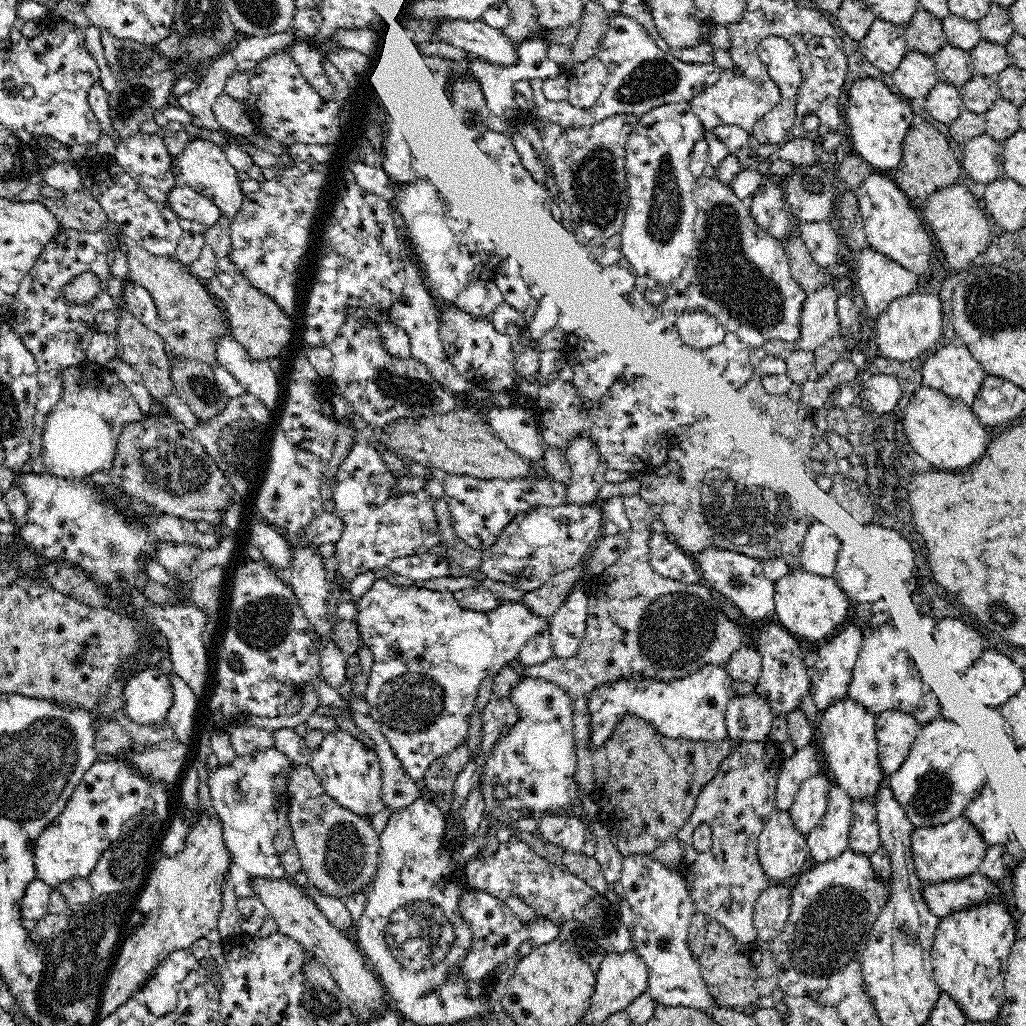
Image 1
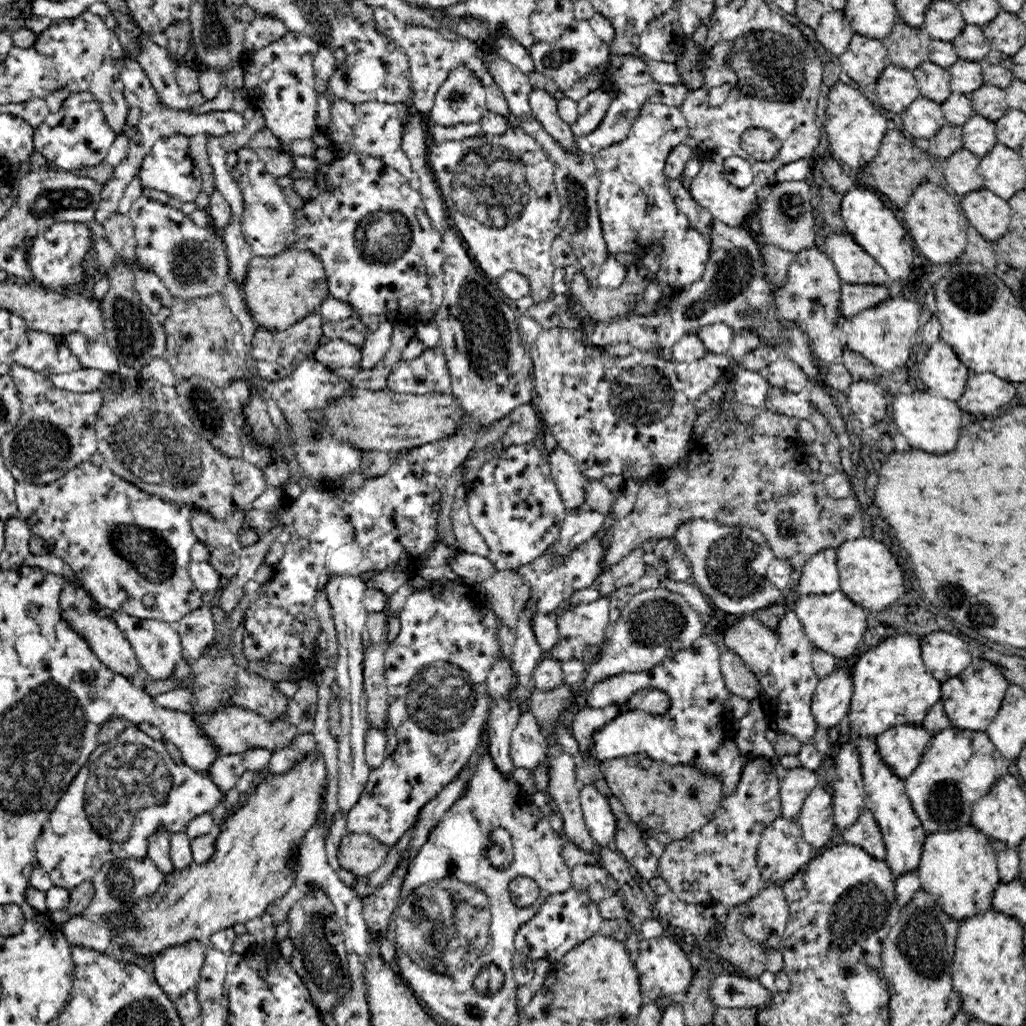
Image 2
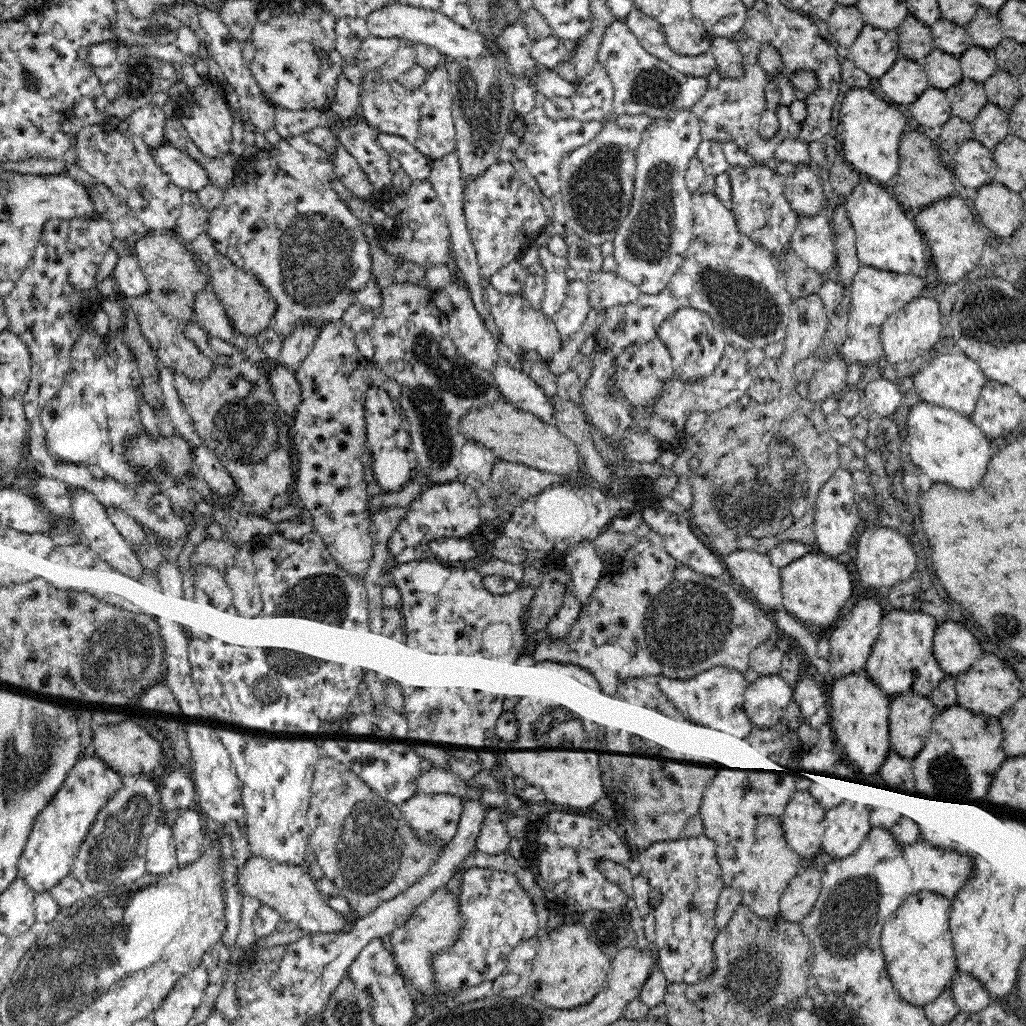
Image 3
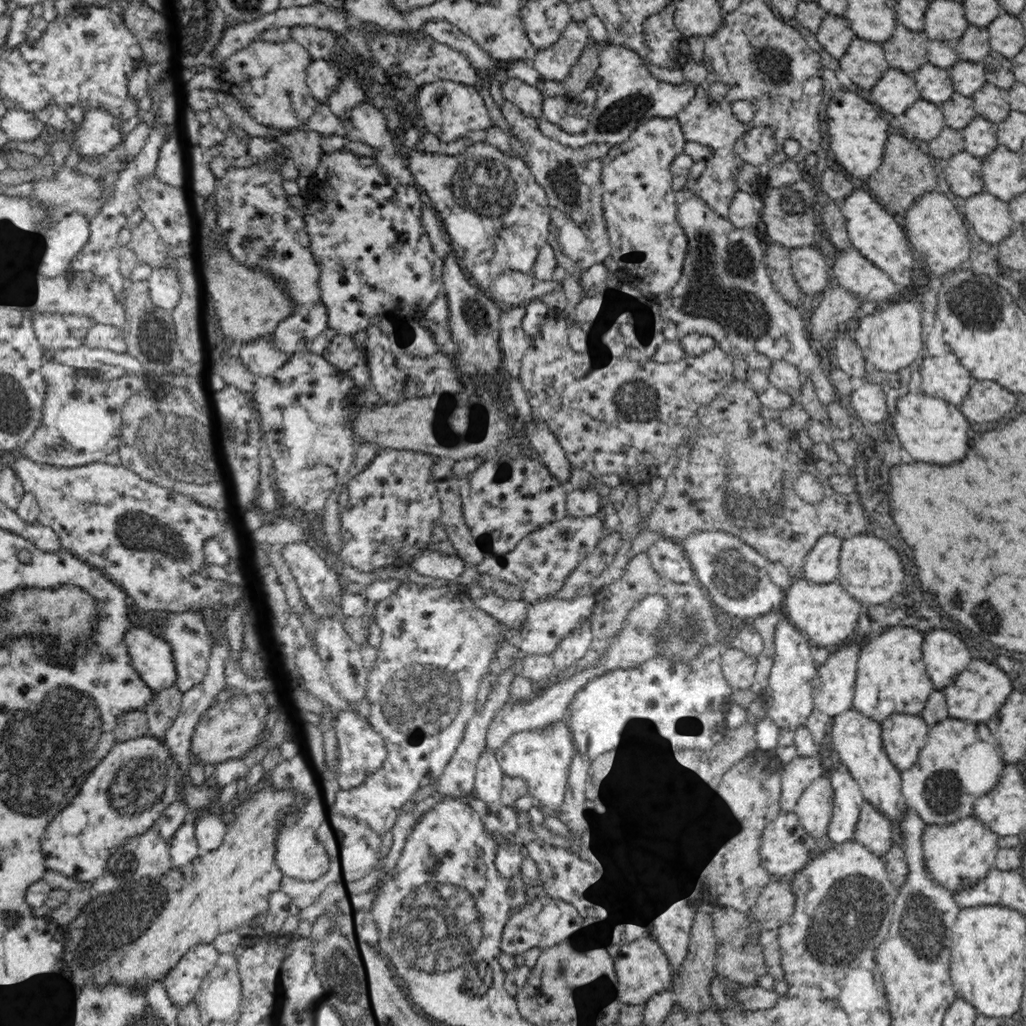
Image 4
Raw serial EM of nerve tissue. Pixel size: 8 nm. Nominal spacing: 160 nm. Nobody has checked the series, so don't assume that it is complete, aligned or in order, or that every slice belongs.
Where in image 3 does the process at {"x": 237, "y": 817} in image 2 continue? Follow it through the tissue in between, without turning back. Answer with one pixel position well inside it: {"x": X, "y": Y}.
{"x": 112, "y": 960}

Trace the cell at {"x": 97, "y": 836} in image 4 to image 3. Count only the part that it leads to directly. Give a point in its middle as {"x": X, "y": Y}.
{"x": 49, "y": 856}

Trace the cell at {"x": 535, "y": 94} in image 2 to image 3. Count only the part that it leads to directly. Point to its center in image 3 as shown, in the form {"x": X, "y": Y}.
{"x": 401, "y": 21}

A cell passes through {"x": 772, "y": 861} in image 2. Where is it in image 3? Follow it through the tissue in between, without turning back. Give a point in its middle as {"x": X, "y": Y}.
{"x": 805, "y": 820}

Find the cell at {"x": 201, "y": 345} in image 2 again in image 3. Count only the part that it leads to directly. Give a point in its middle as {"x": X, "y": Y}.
{"x": 172, "y": 279}

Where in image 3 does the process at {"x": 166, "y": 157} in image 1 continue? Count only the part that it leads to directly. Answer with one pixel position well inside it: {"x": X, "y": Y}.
{"x": 149, "y": 122}

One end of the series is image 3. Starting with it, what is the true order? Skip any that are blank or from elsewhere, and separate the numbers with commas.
3, 1, 4, 2

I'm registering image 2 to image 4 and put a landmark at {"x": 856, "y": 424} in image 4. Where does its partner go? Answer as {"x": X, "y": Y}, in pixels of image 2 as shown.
{"x": 857, "y": 424}

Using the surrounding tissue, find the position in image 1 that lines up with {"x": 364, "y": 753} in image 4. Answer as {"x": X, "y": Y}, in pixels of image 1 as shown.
{"x": 351, "y": 757}

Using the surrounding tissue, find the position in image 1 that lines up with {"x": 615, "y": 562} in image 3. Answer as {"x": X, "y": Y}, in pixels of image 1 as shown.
{"x": 598, "y": 571}

